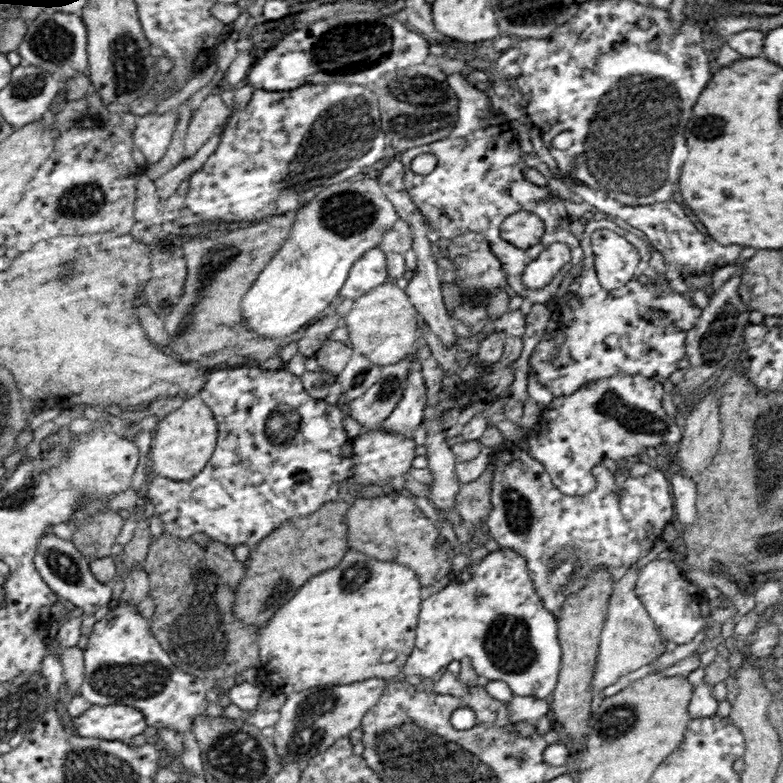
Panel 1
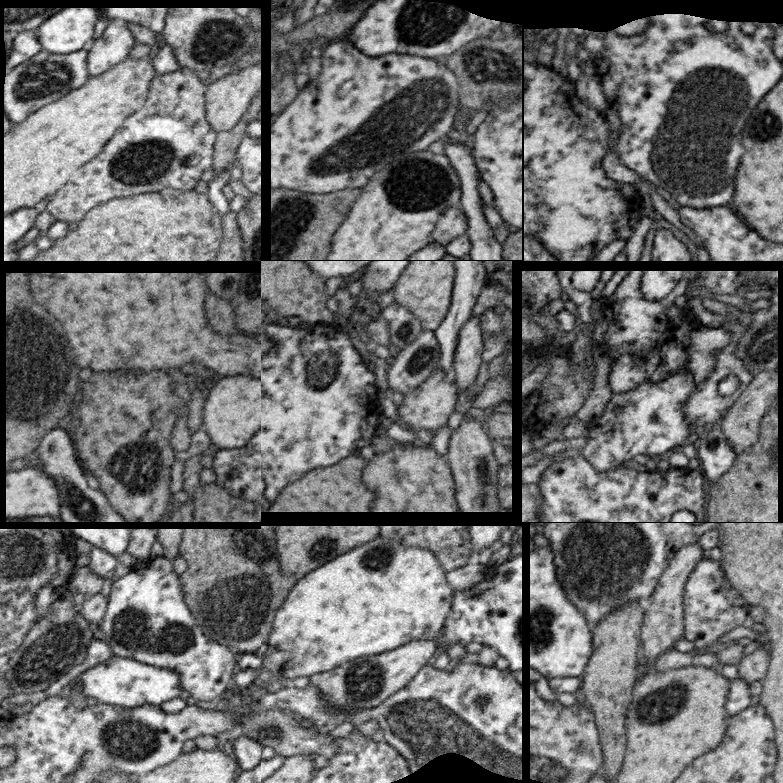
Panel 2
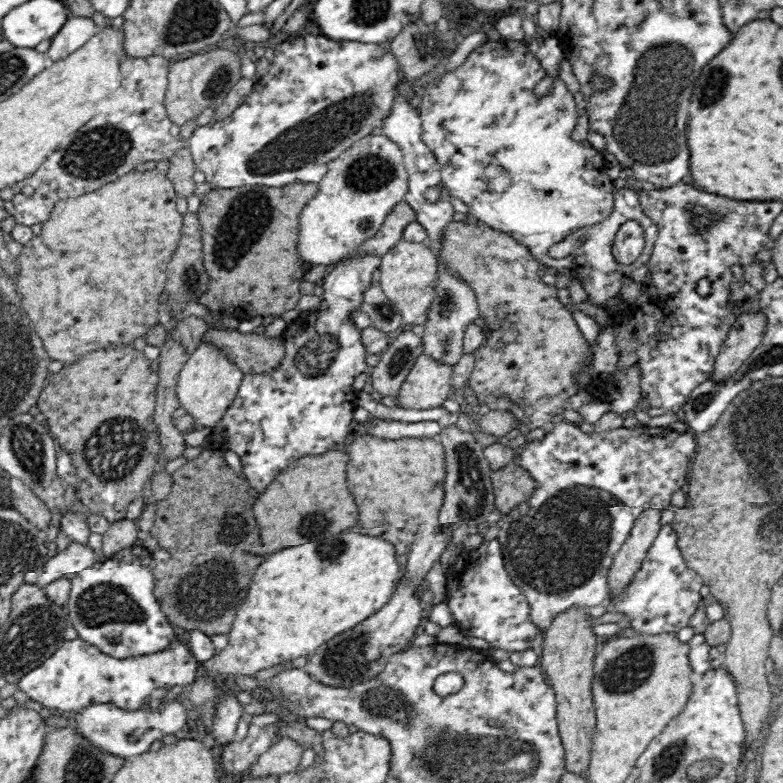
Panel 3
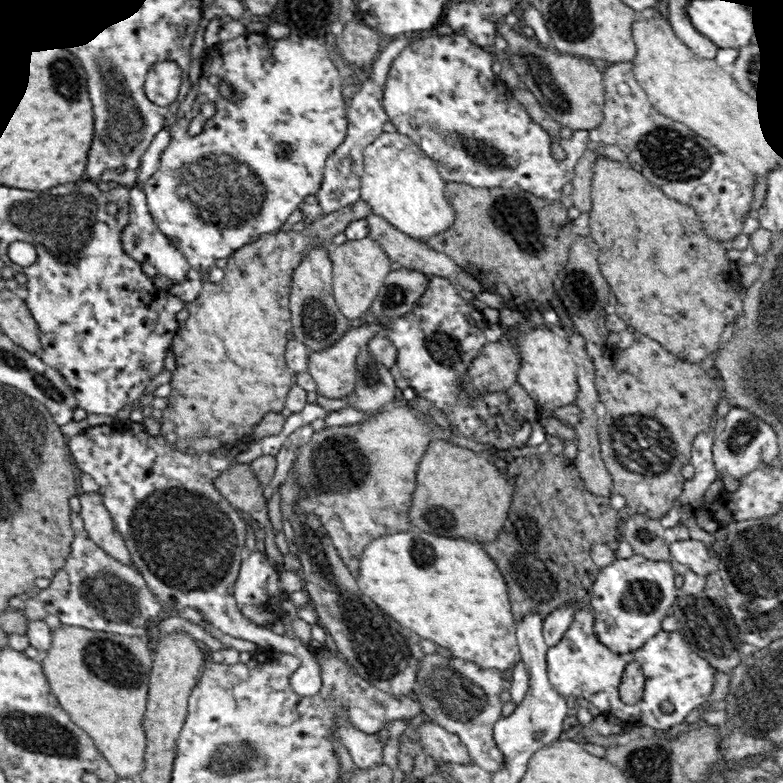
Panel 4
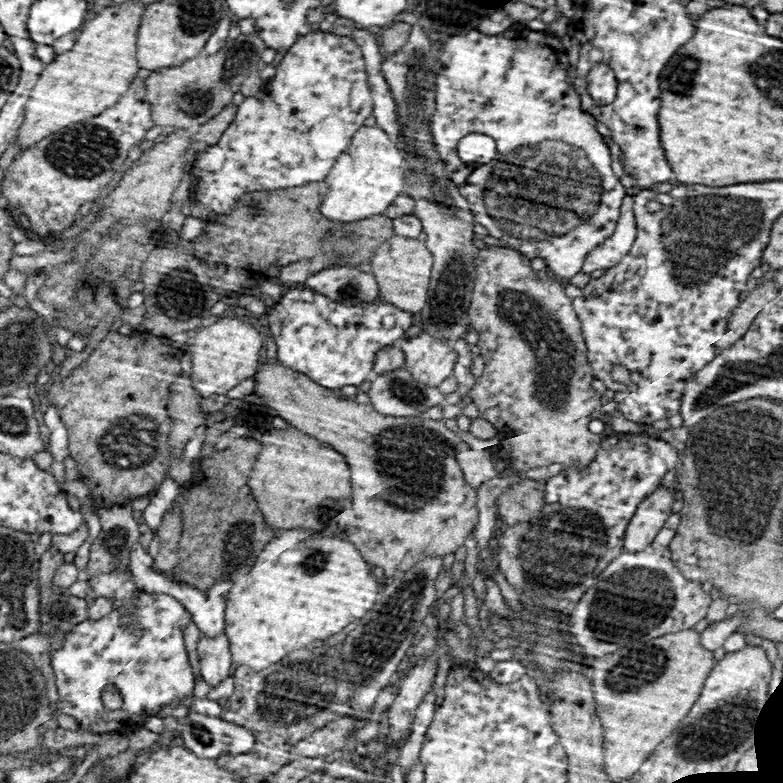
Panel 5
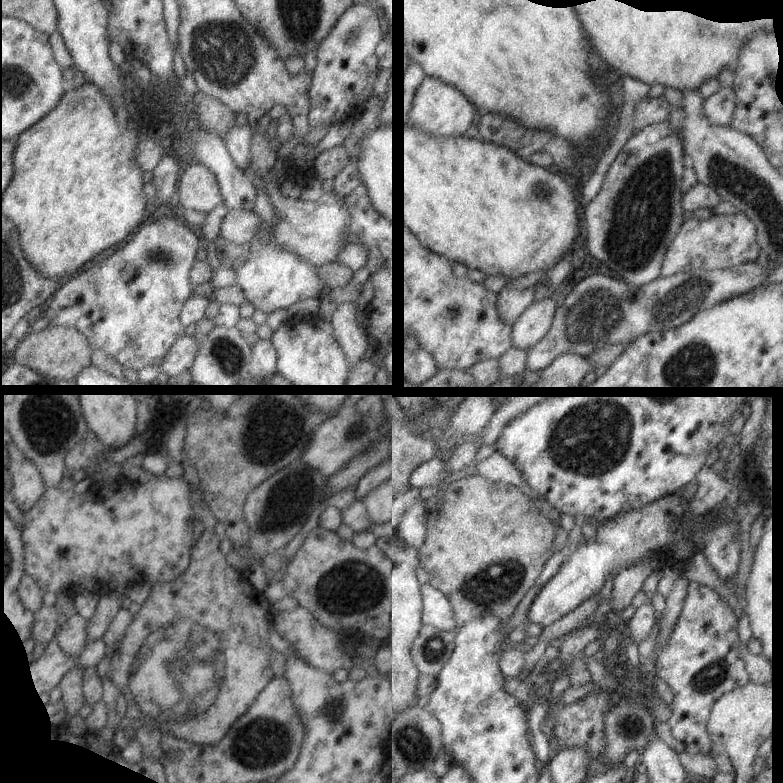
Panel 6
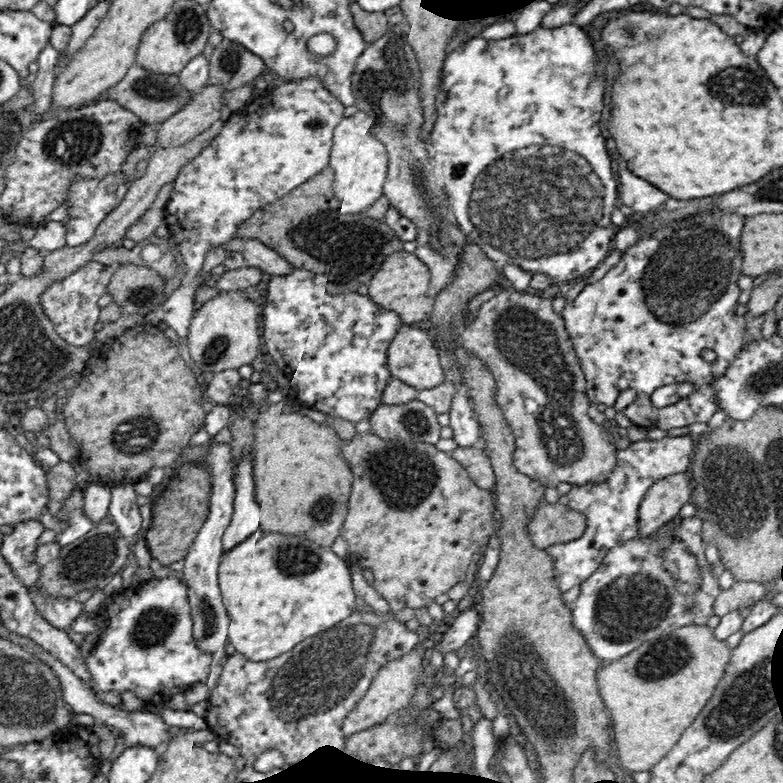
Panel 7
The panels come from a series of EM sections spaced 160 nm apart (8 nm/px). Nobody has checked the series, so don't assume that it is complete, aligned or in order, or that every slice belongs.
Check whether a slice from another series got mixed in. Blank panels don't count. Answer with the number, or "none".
6

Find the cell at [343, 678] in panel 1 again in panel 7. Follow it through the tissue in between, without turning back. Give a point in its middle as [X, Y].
[284, 589]

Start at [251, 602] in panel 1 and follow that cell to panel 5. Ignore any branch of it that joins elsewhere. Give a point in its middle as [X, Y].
[298, 483]

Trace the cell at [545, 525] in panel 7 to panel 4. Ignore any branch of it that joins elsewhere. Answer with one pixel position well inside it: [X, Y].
[238, 486]

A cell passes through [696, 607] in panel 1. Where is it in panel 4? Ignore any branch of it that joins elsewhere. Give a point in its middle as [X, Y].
[93, 593]

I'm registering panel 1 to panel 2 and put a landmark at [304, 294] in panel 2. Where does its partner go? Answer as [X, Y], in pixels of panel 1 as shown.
[262, 337]

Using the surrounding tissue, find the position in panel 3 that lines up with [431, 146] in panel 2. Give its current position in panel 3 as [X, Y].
[384, 133]

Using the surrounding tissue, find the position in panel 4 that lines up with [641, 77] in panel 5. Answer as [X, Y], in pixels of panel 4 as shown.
[123, 77]

